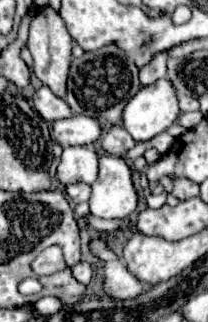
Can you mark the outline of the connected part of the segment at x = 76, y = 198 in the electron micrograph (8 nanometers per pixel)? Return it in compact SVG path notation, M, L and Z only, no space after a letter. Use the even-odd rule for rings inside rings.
M75 183L75 185L69 185L65 189L67 197L77 205L77 203L83 203L83 201L89 201L91 197L91 187L85 185L85 183Z

